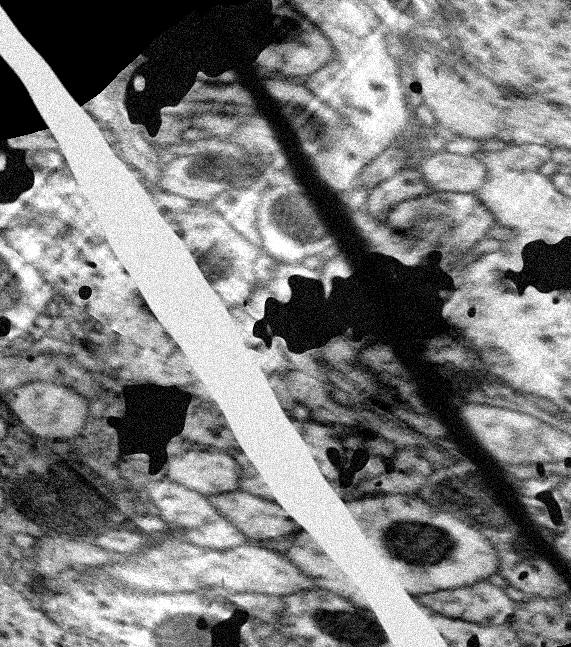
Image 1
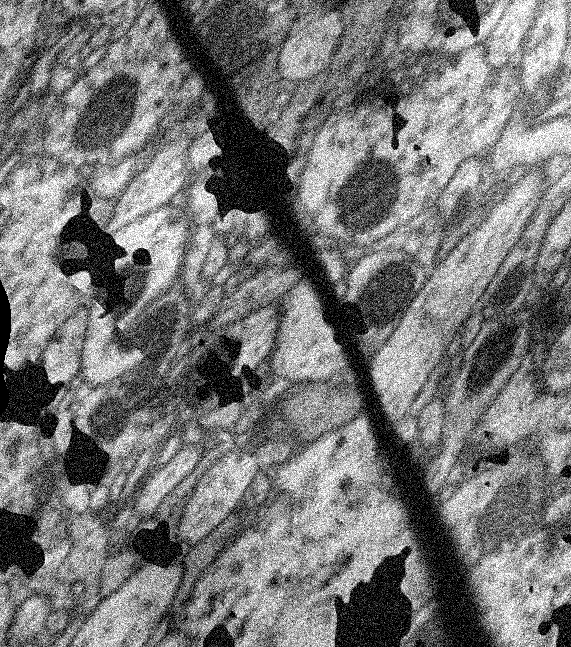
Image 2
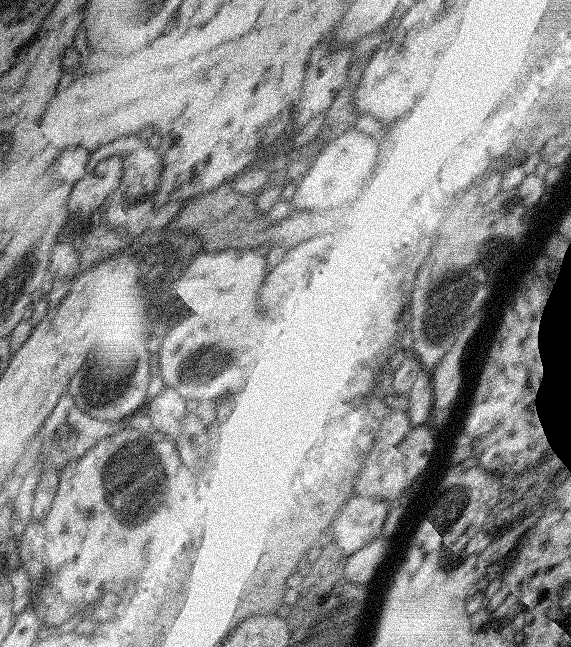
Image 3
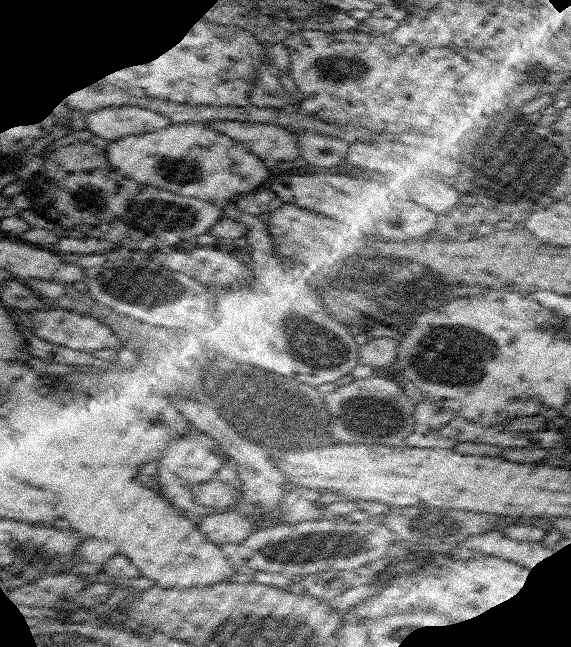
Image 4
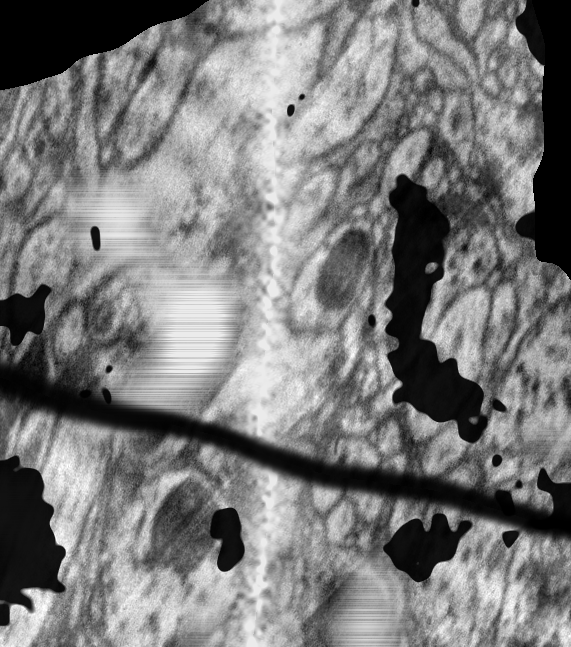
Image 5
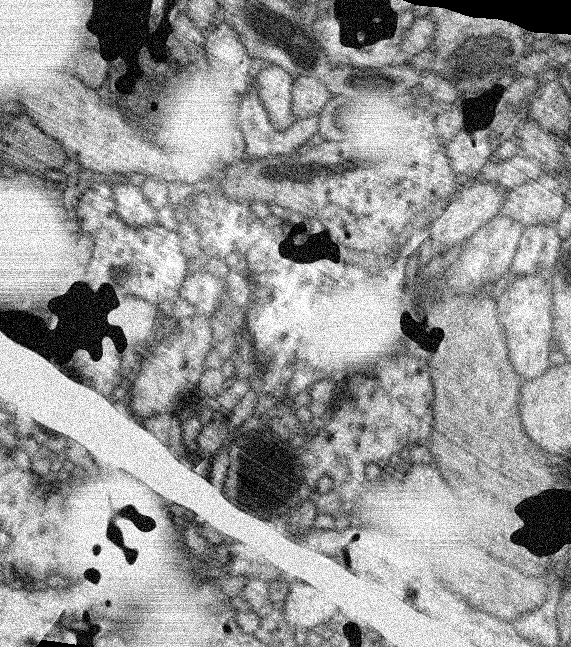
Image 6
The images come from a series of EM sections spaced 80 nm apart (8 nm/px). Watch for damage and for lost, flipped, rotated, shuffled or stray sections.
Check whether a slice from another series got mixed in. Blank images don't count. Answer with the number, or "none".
6

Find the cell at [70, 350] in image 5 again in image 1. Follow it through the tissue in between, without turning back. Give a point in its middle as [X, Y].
[449, 170]

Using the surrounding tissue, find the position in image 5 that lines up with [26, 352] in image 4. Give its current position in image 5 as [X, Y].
[302, 149]

